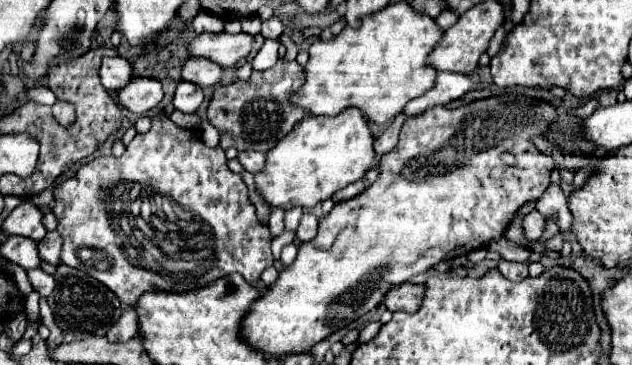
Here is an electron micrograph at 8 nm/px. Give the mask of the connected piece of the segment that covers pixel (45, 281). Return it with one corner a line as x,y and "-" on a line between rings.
33,268
33,270
27,270
27,278
33,286
33,290
39,294
39,296
49,296
55,288
55,280
53,276
49,276
47,272
43,272
41,268

